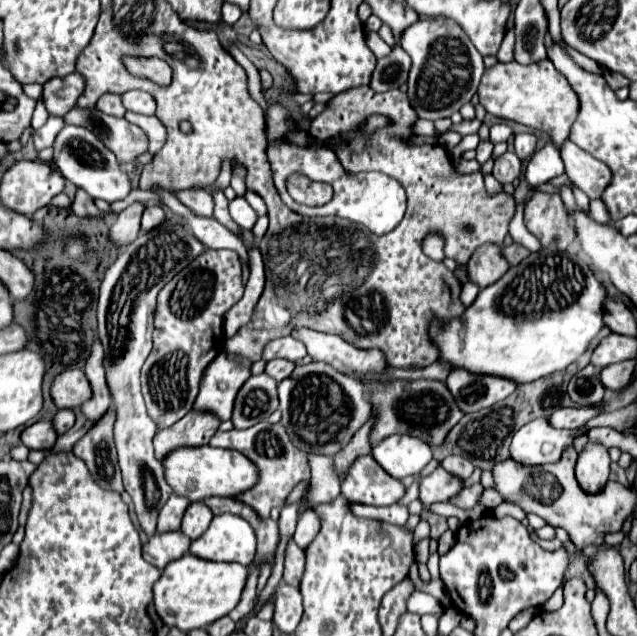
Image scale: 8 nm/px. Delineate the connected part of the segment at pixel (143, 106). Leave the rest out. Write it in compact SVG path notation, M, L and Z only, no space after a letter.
M131 90L123 94L123 104L127 110L139 112L139 114L155 114L155 102L153 96L143 90Z

